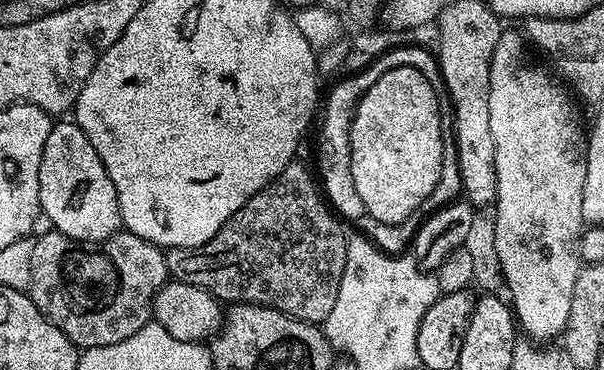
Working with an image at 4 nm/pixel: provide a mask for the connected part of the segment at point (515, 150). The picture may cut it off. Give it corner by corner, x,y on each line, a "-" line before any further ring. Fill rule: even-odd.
508,29
501,33
498,44
494,48
494,56
490,66
490,136
494,136
494,152
496,153
494,156
494,168
496,169
496,179
498,180
496,201
494,203
494,245
498,250
498,258
501,260
504,285
507,292
512,293
510,305
514,311
514,317
519,329
523,333
525,330
529,334
525,334
529,339
544,344
547,343
544,342
547,338
559,339
563,335
566,322
570,320
570,300
574,300
574,284
578,280
582,269
578,243
580,235
586,226
582,216
582,188
586,184
586,152
588,151
588,144
586,141
586,126
580,123
580,114
576,111
575,104
572,103
573,95
551,73
548,75
542,67
535,66
534,63
527,62
524,59
528,54
529,47
526,45
525,39
517,31
516,34

